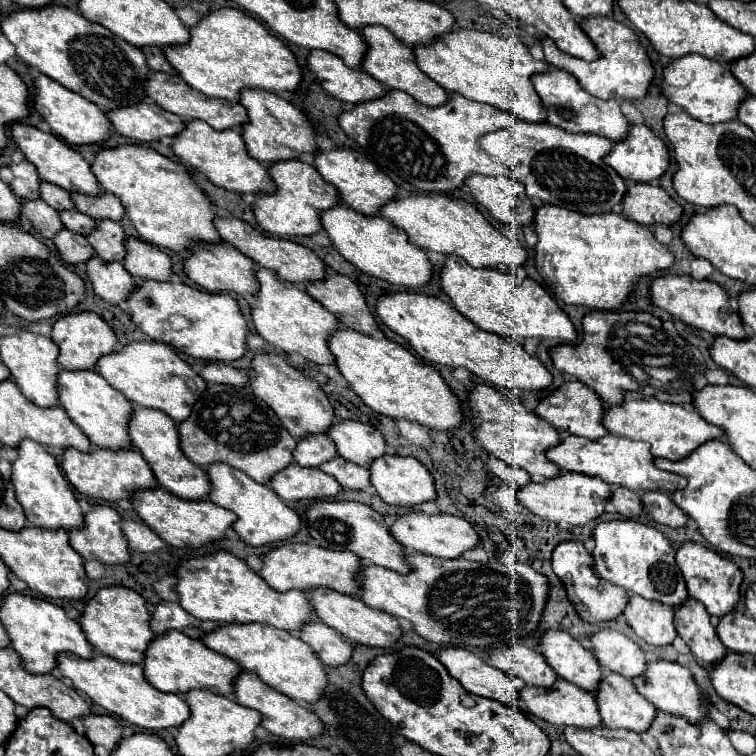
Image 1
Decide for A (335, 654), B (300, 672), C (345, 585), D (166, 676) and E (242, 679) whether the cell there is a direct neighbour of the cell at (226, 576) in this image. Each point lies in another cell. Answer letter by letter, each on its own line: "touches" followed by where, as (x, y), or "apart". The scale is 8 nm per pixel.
A: touches (305, 624)
B: touches (260, 623)
C: touches (276, 589)
D: apart
E: apart

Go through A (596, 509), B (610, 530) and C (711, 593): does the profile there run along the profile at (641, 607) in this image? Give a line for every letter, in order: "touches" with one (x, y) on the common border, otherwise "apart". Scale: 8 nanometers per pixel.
A: apart
B: touches (653, 600)
C: apart

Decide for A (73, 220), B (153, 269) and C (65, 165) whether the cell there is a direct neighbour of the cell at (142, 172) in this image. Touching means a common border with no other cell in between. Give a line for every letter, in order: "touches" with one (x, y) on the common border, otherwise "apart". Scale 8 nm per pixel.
A: apart
B: touches (150, 243)
C: touches (95, 177)

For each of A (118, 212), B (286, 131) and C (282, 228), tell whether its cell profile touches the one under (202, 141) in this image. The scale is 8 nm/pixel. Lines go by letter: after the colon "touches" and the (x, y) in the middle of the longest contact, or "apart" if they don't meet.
A: apart
B: touches (246, 147)
C: touches (272, 182)

